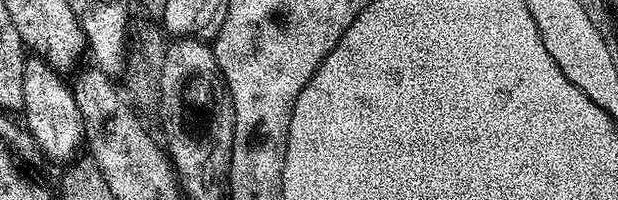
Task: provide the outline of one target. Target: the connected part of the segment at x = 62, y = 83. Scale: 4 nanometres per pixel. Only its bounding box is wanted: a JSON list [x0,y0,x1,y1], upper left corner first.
[22,56,84,163]

